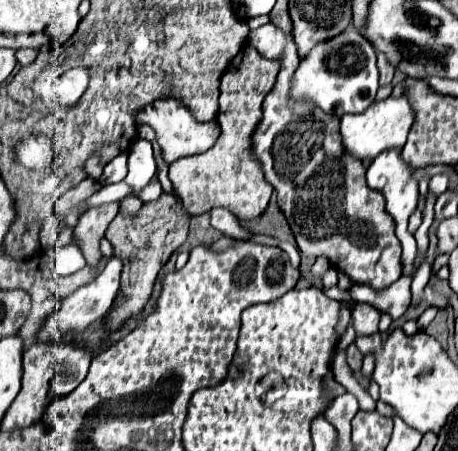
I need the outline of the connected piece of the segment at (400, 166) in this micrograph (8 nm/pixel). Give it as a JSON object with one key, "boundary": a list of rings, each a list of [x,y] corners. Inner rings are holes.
{"boundary":[[[392,148],[392,150],[386,150],[382,152],[380,156],[376,156],[368,170],[366,170],[366,182],[370,188],[374,190],[382,190],[384,198],[386,198],[386,210],[390,212],[390,216],[396,220],[396,236],[400,240],[402,245],[401,262],[403,267],[403,275],[413,276],[413,262],[417,254],[416,240],[412,234],[408,231],[408,218],[412,216],[412,212],[416,210],[416,204],[418,204],[418,182],[412,178],[412,168],[406,166],[400,158],[400,150],[398,148]]]}

